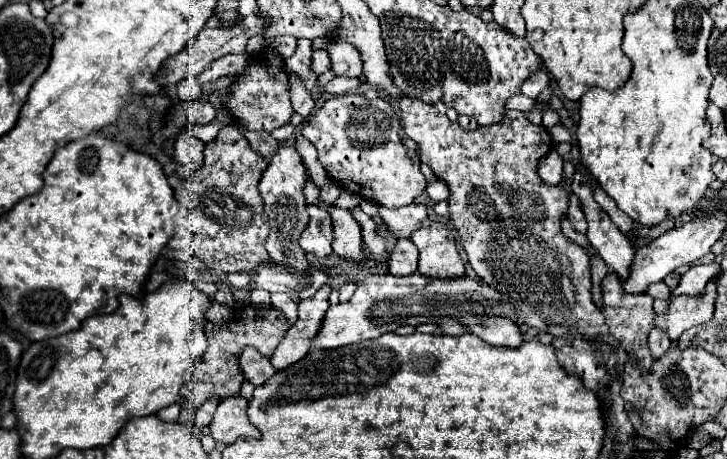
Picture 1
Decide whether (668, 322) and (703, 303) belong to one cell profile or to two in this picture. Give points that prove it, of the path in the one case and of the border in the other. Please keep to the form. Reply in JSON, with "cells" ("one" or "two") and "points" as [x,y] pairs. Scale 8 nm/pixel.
{"cells":"one","points":[[693,315]]}

